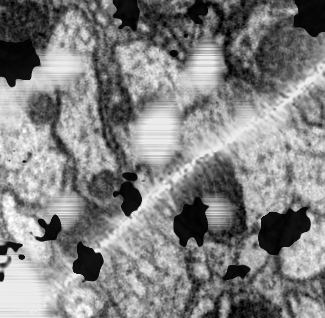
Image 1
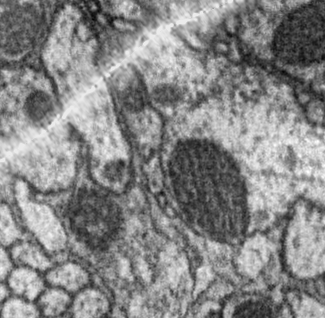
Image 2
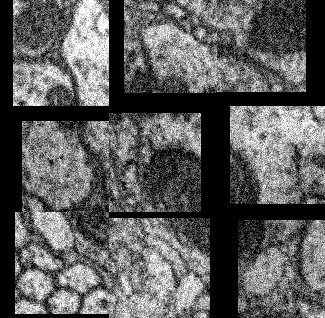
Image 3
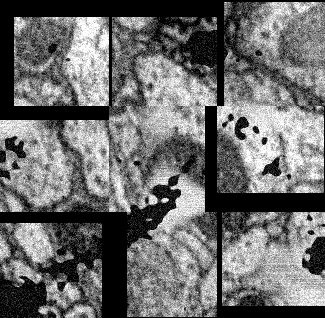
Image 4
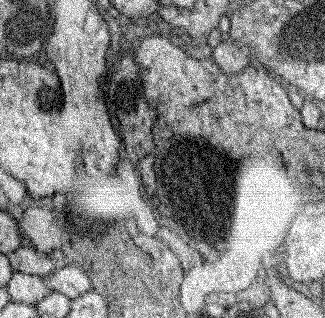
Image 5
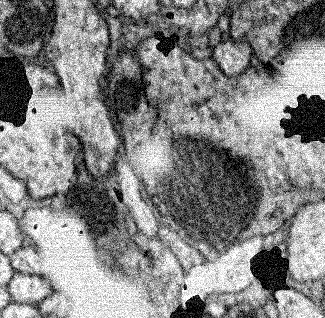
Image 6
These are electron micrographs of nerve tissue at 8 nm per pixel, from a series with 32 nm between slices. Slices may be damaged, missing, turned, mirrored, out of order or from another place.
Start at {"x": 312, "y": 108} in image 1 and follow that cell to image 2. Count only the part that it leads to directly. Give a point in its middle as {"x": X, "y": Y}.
{"x": 316, "y": 110}

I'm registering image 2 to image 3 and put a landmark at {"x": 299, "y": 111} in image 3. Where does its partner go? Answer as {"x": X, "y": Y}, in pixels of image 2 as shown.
{"x": 294, "y": 114}

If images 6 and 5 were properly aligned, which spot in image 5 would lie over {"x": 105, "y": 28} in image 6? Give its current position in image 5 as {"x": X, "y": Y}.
{"x": 105, "y": 28}

